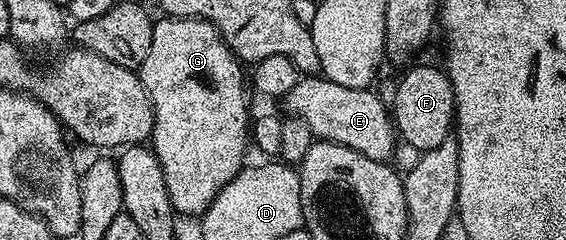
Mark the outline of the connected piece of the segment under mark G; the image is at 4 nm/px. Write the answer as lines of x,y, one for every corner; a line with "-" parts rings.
161,17
154,22
153,36
151,37
151,49
147,49
147,57
142,61
139,68
141,76
141,84
145,87
146,93
149,94
149,100
153,106
153,134
151,136
151,150
157,154
159,165
165,174
165,184
167,185
167,193
173,202
174,212
185,215
194,215
200,217
211,205
211,201
215,201
215,197
227,184
233,180
241,172
245,159
245,143
251,139
251,114
249,115
249,107
245,104
245,87
241,84
241,67
236,55
232,49
227,46
221,39
221,34
217,31
214,23
208,23
205,19
178,19
176,17

